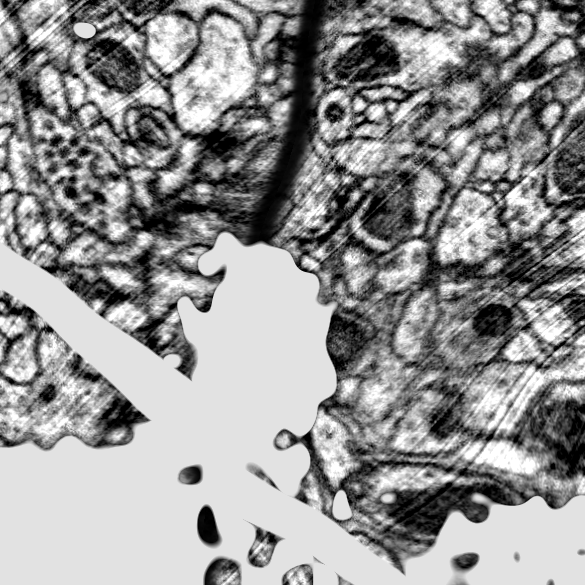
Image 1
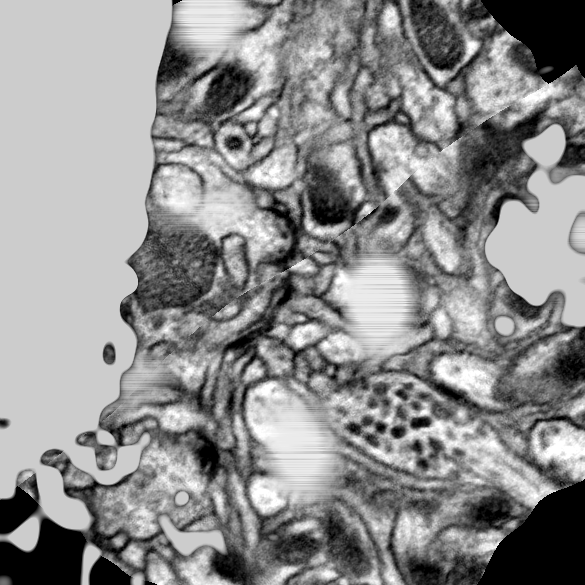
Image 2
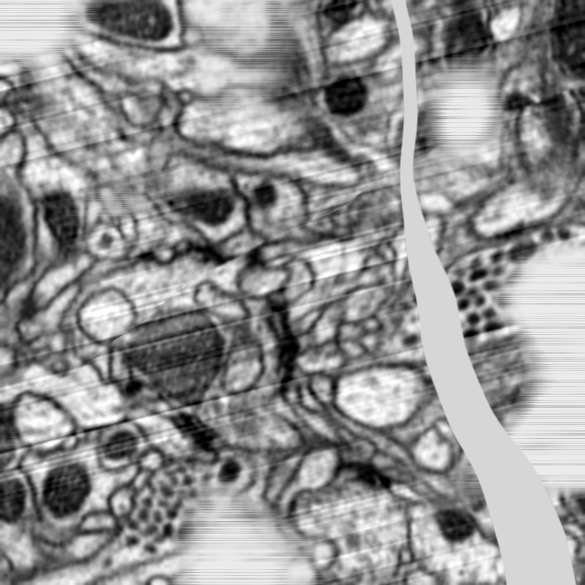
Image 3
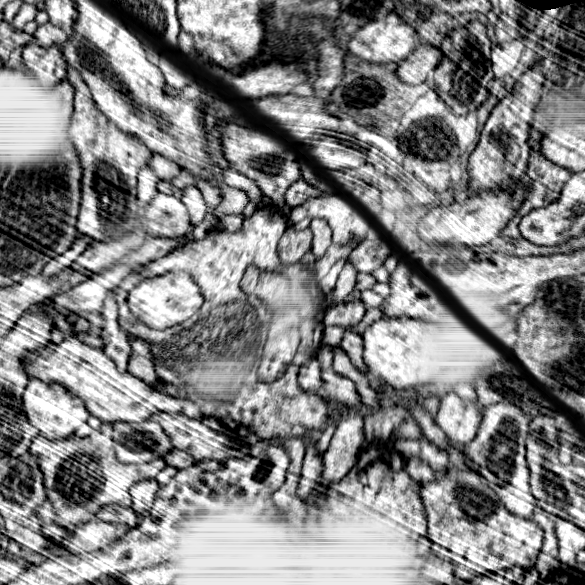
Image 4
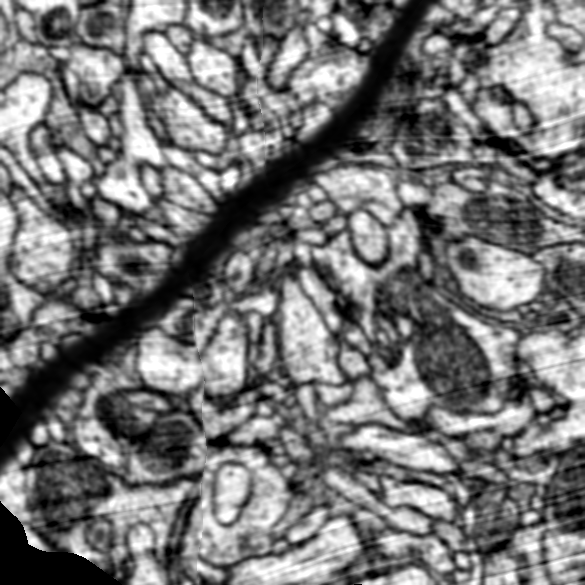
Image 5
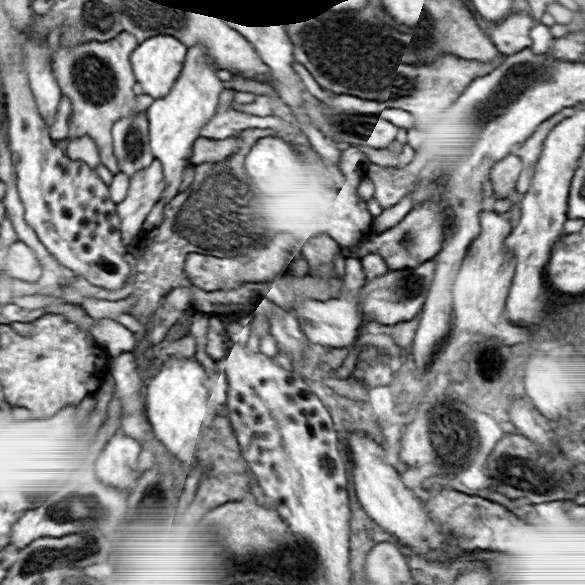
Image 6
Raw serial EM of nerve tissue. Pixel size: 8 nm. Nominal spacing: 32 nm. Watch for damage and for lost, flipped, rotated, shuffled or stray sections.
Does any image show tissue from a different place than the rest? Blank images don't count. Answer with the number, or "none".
5

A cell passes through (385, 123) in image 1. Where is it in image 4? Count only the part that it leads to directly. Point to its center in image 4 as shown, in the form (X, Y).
(193, 199)

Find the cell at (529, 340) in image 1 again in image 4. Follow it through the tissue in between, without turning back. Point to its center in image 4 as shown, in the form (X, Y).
(415, 71)

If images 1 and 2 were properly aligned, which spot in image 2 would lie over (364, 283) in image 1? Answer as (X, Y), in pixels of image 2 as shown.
(379, 243)

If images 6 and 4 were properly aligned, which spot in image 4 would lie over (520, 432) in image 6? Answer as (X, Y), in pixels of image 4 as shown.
(431, 75)

